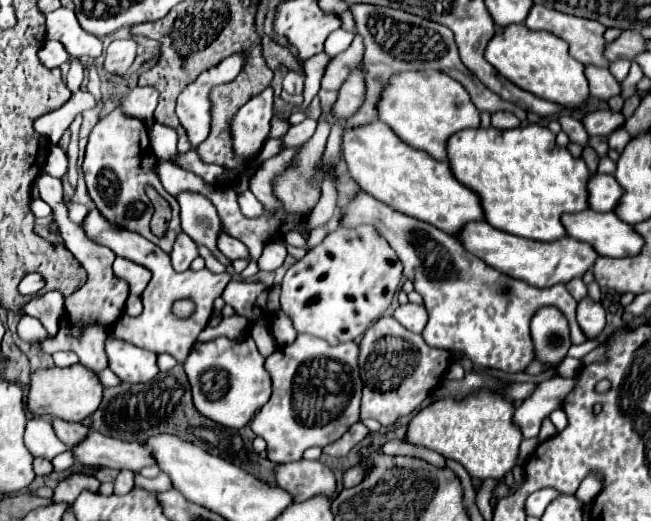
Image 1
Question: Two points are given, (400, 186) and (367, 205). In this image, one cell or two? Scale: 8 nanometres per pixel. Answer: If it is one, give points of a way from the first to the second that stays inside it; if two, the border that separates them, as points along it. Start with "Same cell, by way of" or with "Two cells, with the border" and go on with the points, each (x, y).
Two cells, with the border (361, 190), (373, 195), (382, 203), (387, 203), (390, 207), (395, 208), (396, 211), (404, 212), (404, 215), (422, 220)

